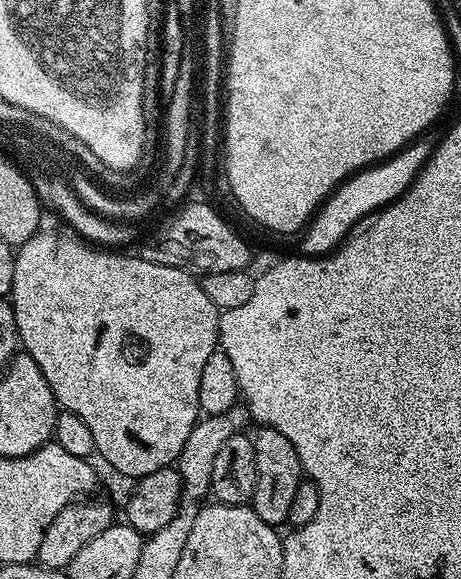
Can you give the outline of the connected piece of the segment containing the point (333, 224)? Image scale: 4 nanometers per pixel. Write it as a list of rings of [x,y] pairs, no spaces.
[[[418,138],[406,144],[401,151],[359,172],[354,172],[348,180],[337,185],[329,199],[317,209],[313,219],[304,229],[300,237],[302,238],[300,251],[310,258],[329,255],[348,237],[360,220],[386,208],[392,200],[398,200],[413,185],[414,178],[420,174],[422,166],[428,162],[430,154],[433,153],[434,141],[425,139]]]

